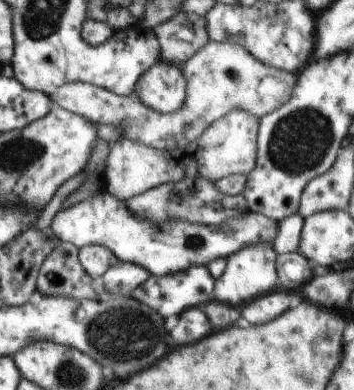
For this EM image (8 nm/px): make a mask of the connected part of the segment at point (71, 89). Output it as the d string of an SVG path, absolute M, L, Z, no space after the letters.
M210 39L194 57L183 63L181 70L186 78L186 99L178 111L166 115L146 107L135 94L122 96L86 82L62 85L49 98L55 105L92 123L116 127L122 133L122 139L130 139L152 149L172 151L178 145L192 145L194 139L198 139L214 121L234 109L246 111L258 119L280 109L290 101L298 83L298 77L258 61L241 45Z

